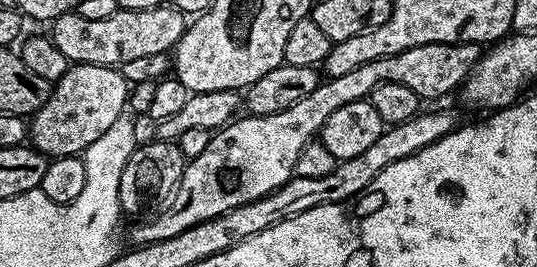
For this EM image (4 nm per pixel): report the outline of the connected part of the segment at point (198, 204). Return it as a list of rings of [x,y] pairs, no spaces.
[[[440,42],[407,48],[407,52],[399,52],[395,56],[371,60],[371,64],[354,68],[344,76],[326,77],[315,92],[311,92],[311,96],[303,96],[303,100],[299,100],[299,104],[291,104],[291,108],[283,108],[274,114],[238,117],[216,131],[199,156],[188,159],[173,197],[156,216],[138,221],[141,223],[133,230],[132,241],[148,244],[167,240],[171,236],[179,236],[179,232],[195,224],[231,212],[231,208],[239,208],[241,204],[251,204],[251,200],[267,196],[293,177],[303,148],[320,135],[321,125],[331,112],[335,112],[335,108],[343,108],[343,104],[351,104],[360,98],[368,99],[373,89],[384,82],[404,84],[423,100],[441,98],[453,89],[454,93],[464,83],[482,53],[482,47],[476,42]]]

